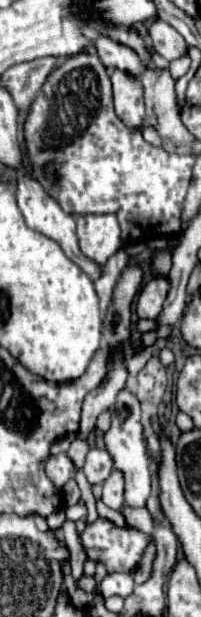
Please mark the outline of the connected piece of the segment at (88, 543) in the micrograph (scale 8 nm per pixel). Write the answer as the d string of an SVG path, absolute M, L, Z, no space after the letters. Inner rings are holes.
M108 520L86 524L82 546L90 560L106 564L108 572L130 572L148 544L148 536L136 528L124 530Z

